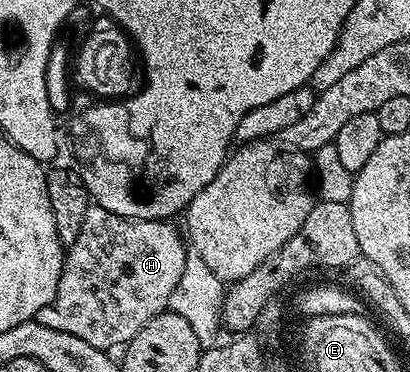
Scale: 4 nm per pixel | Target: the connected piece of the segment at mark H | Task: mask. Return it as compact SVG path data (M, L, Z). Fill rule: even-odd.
M92 202L82 220L81 233L66 248L56 297L40 311L38 319L42 326L74 334L74 338L82 338L82 342L90 342L90 346L95 348L113 350L127 345L134 334L150 322L150 318L168 308L170 294L174 294L184 273L190 252L185 237L181 233L180 237L172 224L175 223L168 220L139 220L136 216L114 214L101 204Z

